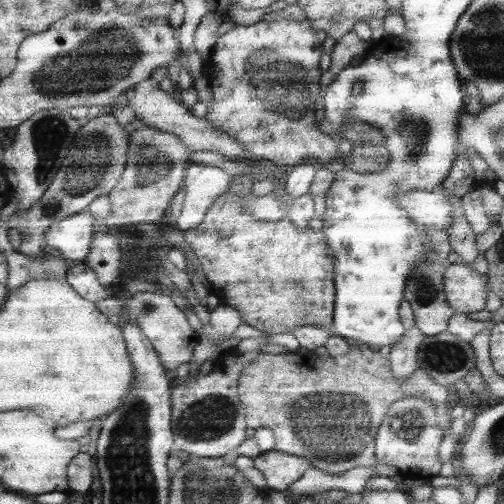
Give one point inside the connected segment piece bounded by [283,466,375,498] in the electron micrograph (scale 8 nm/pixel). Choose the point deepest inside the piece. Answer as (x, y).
(353, 481)

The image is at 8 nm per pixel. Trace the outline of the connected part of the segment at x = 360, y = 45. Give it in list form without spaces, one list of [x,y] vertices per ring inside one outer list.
[[[351,30],[349,34],[345,34],[345,36],[341,36],[341,38],[335,42],[333,52],[327,54],[327,56],[331,58],[331,64],[329,64],[329,68],[327,68],[327,70],[321,74],[321,78],[319,78],[321,92],[323,92],[331,82],[335,82],[335,76],[337,76],[339,72],[343,72],[343,70],[351,64],[351,58],[353,58],[353,56],[365,56],[365,54],[367,54],[367,46],[369,46],[369,42],[359,40],[353,30]]]

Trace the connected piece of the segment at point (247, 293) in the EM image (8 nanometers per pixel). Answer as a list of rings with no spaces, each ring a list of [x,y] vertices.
[[[235,176],[229,194],[219,198],[207,212],[199,230],[189,230],[185,242],[199,256],[199,264],[209,278],[211,294],[241,314],[241,322],[259,332],[283,334],[299,326],[333,330],[335,280],[333,260],[325,256],[323,232],[297,230],[289,220],[263,222],[249,216],[241,206],[251,194],[255,178]]]

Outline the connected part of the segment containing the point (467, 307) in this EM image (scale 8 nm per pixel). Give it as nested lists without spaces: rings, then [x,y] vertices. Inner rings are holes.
[[[445,264],[443,296],[453,314],[469,314],[485,308],[487,278],[481,278],[469,264]]]

